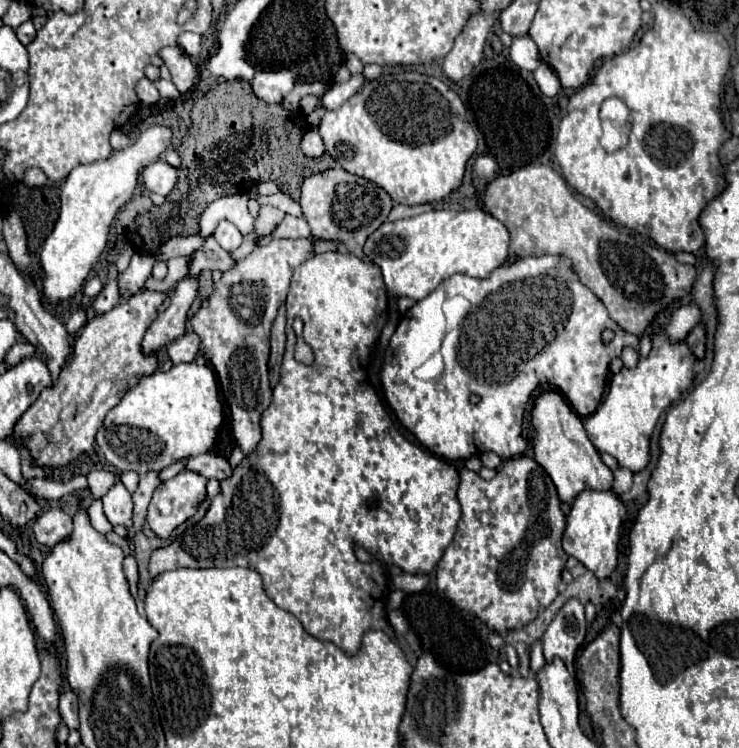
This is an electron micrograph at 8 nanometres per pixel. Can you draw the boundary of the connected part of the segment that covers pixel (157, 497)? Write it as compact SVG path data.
M181 471L173 479L161 483L151 499L147 523L155 535L167 539L171 531L189 519L197 505L207 497L207 479L193 471Z

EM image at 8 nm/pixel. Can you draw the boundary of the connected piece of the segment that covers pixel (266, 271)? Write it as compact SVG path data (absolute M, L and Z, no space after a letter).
M303 237L271 239L257 245L245 259L237 261L223 273L221 281L215 283L209 305L199 309L189 319L191 329L201 339L199 351L209 359L215 373L219 373L217 377L221 391L231 411L233 435L245 455L259 443L259 419L271 403L271 387L267 377L269 331L279 307L287 299L293 269L309 257L313 257L313 241Z

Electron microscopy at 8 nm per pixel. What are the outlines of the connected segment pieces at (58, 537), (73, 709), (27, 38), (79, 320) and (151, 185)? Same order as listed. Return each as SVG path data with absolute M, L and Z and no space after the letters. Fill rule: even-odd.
M49 507L47 513L41 513L35 521L33 521L33 537L37 543L45 545L45 547L55 547L57 543L63 543L69 539L69 535L73 533L73 515L71 511L63 509L63 507Z
M65 689L65 691L61 693L61 699L59 699L59 713L61 713L61 719L63 719L63 723L67 725L69 731L73 731L73 729L79 727L77 711L79 711L77 695L75 695L71 689Z
M25 21L23 25L19 25L19 27L15 29L15 33L17 33L17 39L19 39L23 45L29 45L29 43L35 39L35 27L33 27L31 21Z
M75 311L75 313L71 315L71 319L67 321L67 325L65 325L65 327L67 327L67 333L69 333L69 335L75 335L75 333L85 325L85 319L87 319L87 317L85 317L85 311Z
M159 157L143 169L143 181L147 191L153 191L165 197L177 183L177 169L169 165L163 157Z

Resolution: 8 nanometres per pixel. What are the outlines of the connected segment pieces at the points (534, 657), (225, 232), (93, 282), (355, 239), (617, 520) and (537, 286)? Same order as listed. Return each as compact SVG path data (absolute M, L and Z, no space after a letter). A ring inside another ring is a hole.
M537 641L533 645L533 651L531 651L531 669L533 673L539 673L545 665L545 657L543 657L543 649L541 649L541 641Z
M225 219L219 221L213 237L217 239L217 243L219 243L225 251L235 251L235 249L241 245L241 241L243 241L241 231L239 231L231 221L225 221Z
M99 277L89 279L89 281L85 283L85 289L83 289L83 293L85 293L87 297L91 297L91 299L95 299L101 291L103 291L103 283L101 283L101 279L99 279Z
M343 167L327 169L327 171L307 177L301 185L299 203L301 203L303 215L313 231L313 237L329 239L329 241L337 239L337 241L345 243L347 249L363 261L371 261L363 251L367 237L387 219L387 215L393 207L393 201L383 187L379 187L363 177L351 175Z
M583 491L573 501L567 515L567 529L563 535L563 549L575 557L597 579L609 579L617 567L617 545L621 539L621 509L623 503L613 491Z
M523 257L499 267L487 279L467 275L450 277L425 299L417 301L401 317L391 337L381 385L399 421L437 457L453 461L493 451L507 461L523 455L529 447L529 439L523 437L523 421L539 391L547 387L559 391L575 413L585 419L601 403L609 365L621 355L623 347L639 351L639 339L613 323L603 303L579 281L567 257ZM605 329L615 331L615 339L609 343L601 339ZM473 393L479 395L479 403L471 403Z

